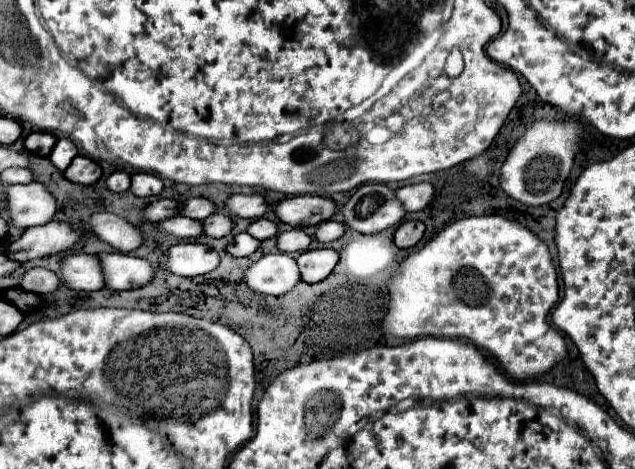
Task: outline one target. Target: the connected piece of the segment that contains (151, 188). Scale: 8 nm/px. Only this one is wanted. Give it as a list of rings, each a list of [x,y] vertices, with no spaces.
[[[148,172],[132,174],[130,192],[134,196],[158,196],[162,192],[162,180],[154,174],[148,174]]]

